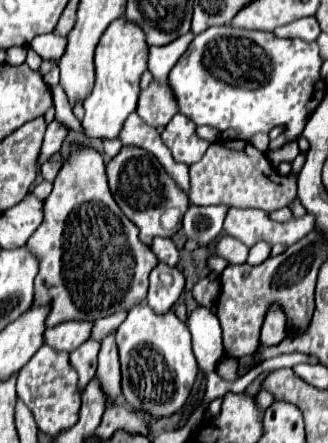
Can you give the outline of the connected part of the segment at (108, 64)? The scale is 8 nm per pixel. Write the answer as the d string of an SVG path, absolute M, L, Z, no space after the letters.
M125 16L109 24L95 50L95 68L97 68L95 88L83 104L85 108L83 128L87 136L117 138L119 130L123 128L123 120L137 108L139 82L143 72L147 70L147 58L149 58L149 46L141 26L127 20Z

